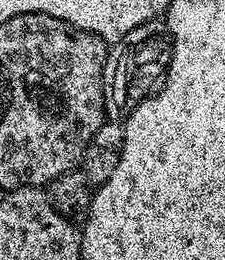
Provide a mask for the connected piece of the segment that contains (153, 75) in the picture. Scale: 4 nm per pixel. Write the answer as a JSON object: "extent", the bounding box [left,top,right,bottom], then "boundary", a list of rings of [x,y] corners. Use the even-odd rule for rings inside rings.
{"extent":[103,19,172,122],"boundary":[[[161,19],[143,23],[135,27],[135,31],[127,31],[123,39],[109,45],[109,54],[103,67],[103,103],[108,120],[125,122],[134,107],[149,96],[154,86],[169,72],[172,46],[169,26]]]}

